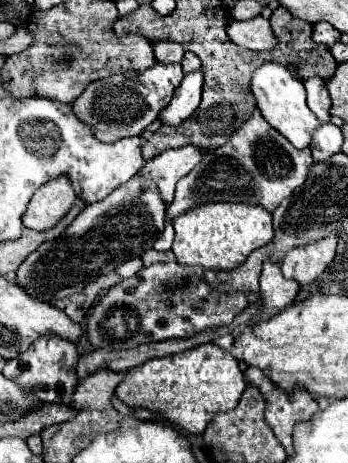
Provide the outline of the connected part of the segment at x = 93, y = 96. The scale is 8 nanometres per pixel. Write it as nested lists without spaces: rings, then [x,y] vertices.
[[[156,63],[148,67],[148,71],[116,73],[104,81],[88,85],[84,93],[72,103],[72,109],[74,115],[80,115],[80,119],[84,119],[98,141],[114,143],[124,137],[140,135],[154,119],[158,119],[160,111],[170,103],[174,89],[180,85],[182,77],[184,71],[180,63]]]

